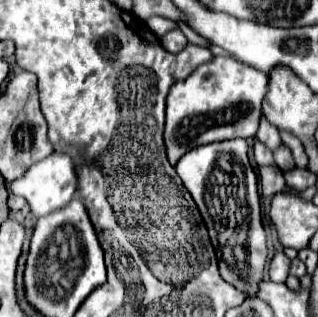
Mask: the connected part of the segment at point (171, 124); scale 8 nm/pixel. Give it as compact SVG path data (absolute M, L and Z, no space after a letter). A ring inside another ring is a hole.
M217 56L213 62L201 64L187 80L175 82L167 96L165 146L169 162L175 166L179 156L201 144L231 138L253 140L263 116L261 104L267 88L269 76L231 56Z

